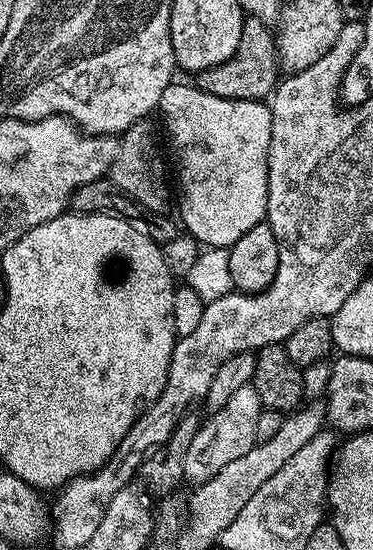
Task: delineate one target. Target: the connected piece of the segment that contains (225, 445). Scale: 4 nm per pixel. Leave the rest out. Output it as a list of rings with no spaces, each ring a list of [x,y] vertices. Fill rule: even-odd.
[[[253,384],[239,388],[220,408],[220,412],[210,414],[209,417],[199,425],[196,436],[192,436],[192,444],[188,444],[188,452],[184,452],[182,461],[182,477],[187,483],[197,484],[212,480],[224,464],[229,464],[231,460],[244,456],[248,448],[252,448],[258,441],[256,436],[256,420],[260,420],[263,412],[263,404],[260,396],[256,396],[256,388]]]

